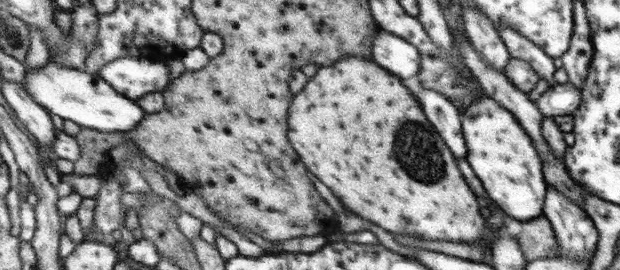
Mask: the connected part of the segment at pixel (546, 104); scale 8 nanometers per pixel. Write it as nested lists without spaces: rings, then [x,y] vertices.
[[[566,81],[563,84],[550,84],[534,103],[544,117],[552,118],[571,114],[581,101],[581,90]]]

